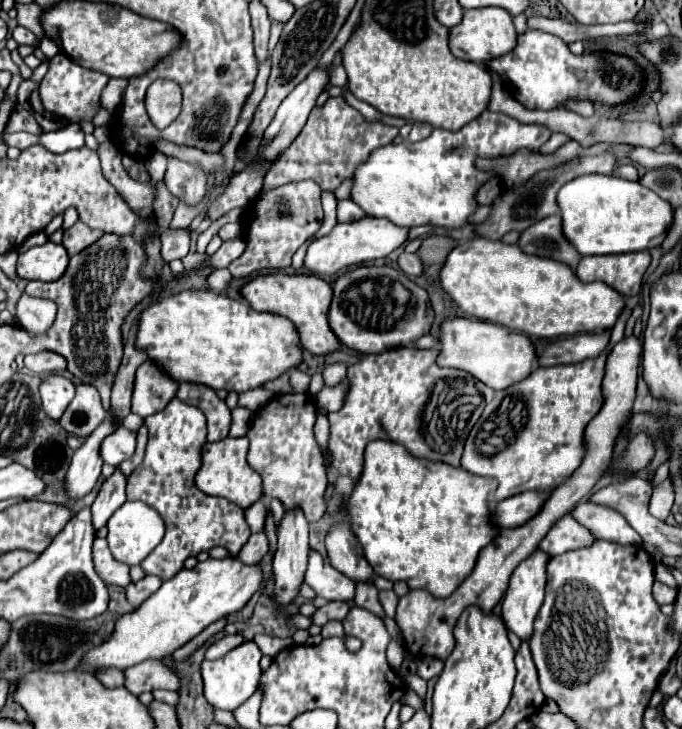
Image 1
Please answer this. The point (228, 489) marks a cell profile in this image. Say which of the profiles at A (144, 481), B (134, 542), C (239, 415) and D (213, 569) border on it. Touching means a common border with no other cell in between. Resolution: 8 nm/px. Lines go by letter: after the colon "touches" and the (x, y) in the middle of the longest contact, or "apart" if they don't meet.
A: touches (208, 493)
B: apart
C: touches (237, 437)
D: apart

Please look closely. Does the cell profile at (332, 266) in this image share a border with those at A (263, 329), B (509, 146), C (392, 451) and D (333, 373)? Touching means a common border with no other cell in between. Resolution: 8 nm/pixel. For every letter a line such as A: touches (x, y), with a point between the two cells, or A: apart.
A: apart
B: touches (388, 219)
C: apart
D: apart

